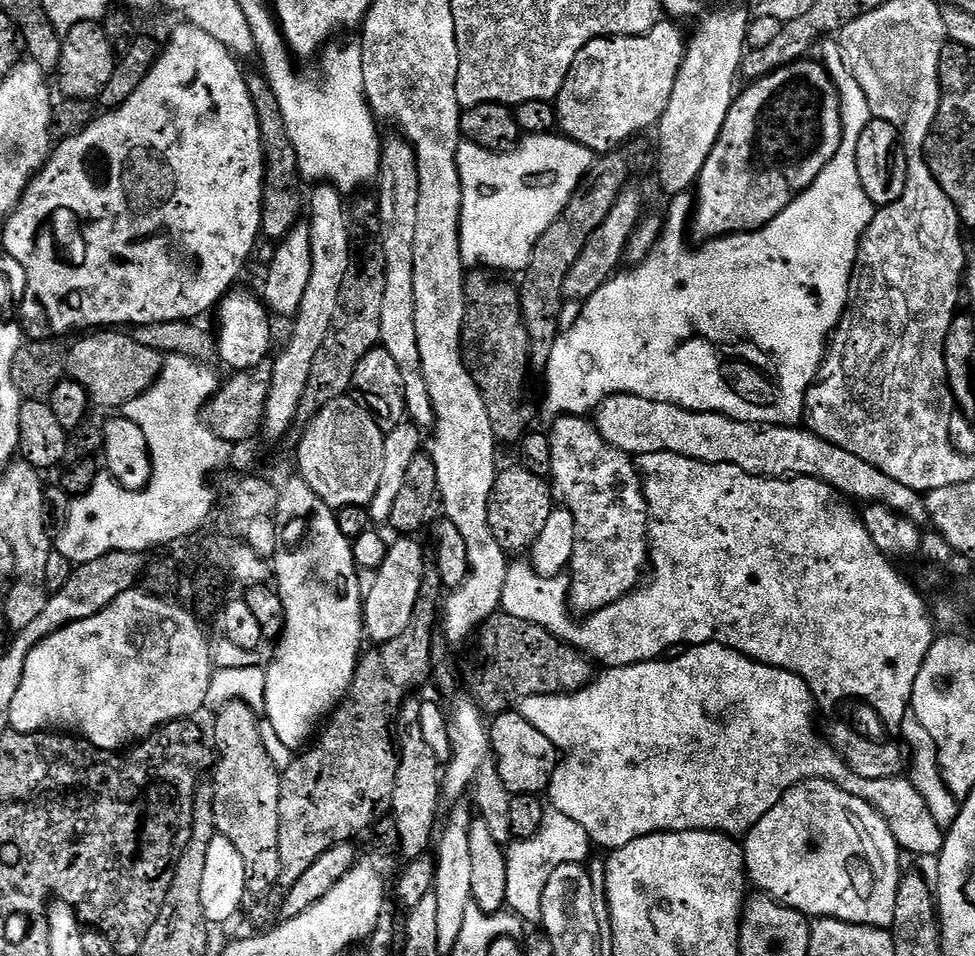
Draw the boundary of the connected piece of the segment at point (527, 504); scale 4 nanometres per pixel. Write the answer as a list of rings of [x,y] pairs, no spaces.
[[[522,466],[515,467],[508,468],[505,472],[503,469],[497,475],[492,497],[489,499],[489,526],[503,551],[520,554],[531,549],[532,544],[541,534],[554,507],[554,492],[545,477],[530,474],[530,470]]]

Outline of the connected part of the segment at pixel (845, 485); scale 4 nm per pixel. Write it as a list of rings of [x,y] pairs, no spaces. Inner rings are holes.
[[[622,392],[618,396],[605,396],[599,401],[600,409],[594,423],[601,438],[610,446],[628,453],[633,458],[646,454],[678,454],[707,464],[738,466],[751,476],[767,476],[773,480],[809,476],[828,484],[849,501],[864,500],[884,504],[892,512],[920,522],[926,516],[926,504],[921,493],[894,482],[879,472],[870,462],[862,462],[854,454],[826,442],[800,426],[783,424],[747,424],[717,412],[691,412],[670,402],[658,402],[645,396],[631,396]]]

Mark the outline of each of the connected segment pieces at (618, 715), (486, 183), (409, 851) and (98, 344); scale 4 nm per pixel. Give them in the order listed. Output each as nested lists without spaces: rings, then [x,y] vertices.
[[[720,643],[691,645],[688,649],[676,655],[678,655],[676,658],[672,656],[648,660],[645,664],[627,664],[625,668],[608,668],[597,678],[597,688],[594,686],[594,680],[594,683],[589,682],[576,692],[558,696],[531,696],[519,701],[518,711],[520,716],[534,730],[546,734],[546,738],[550,738],[553,746],[562,753],[562,759],[557,763],[556,772],[552,775],[552,783],[546,789],[546,796],[550,804],[544,807],[542,822],[539,824],[538,830],[530,839],[511,841],[505,851],[507,858],[507,907],[517,917],[522,920],[524,918],[536,925],[542,922],[542,898],[545,894],[546,883],[550,880],[550,874],[560,865],[585,863],[590,852],[590,839],[594,843],[608,848],[607,850],[615,850],[655,832],[723,832],[736,838],[752,829],[794,785],[802,783],[803,780],[828,780],[831,784],[835,784],[837,788],[846,790],[846,794],[854,794],[865,800],[867,804],[872,805],[887,820],[897,844],[905,853],[913,852],[912,856],[916,858],[922,855],[939,856],[944,845],[946,832],[934,822],[934,817],[930,814],[930,808],[928,808],[922,796],[918,794],[918,790],[914,788],[908,778],[897,778],[895,780],[858,778],[858,774],[854,774],[851,768],[845,764],[844,759],[828,745],[827,739],[822,738],[821,733],[820,736],[816,733],[816,728],[812,725],[813,701],[806,695],[805,685],[795,674],[786,671],[785,668],[759,664],[757,660],[751,660],[748,656],[744,656],[733,648],[728,648],[725,644]]]
[[[548,133],[525,135],[515,148],[500,153],[486,151],[472,141],[463,141],[456,149],[456,165],[463,196],[460,207],[459,252],[464,266],[495,271],[512,268],[523,272],[529,266],[538,238],[553,225],[572,201],[572,197],[577,195],[578,189],[585,183],[584,175],[593,171],[594,154],[563,134]]]
[[[412,696],[404,701],[396,717],[394,729],[397,758],[390,808],[398,826],[398,852],[399,855],[402,854],[403,861],[406,862],[418,859],[423,853],[431,849],[434,840],[432,832],[440,804],[440,786],[430,764],[432,763],[432,749],[427,745],[422,733],[420,712],[423,701],[416,700],[416,698]]]
[[[96,330],[91,334],[84,334],[71,349],[66,352],[66,372],[71,379],[76,380],[85,388],[89,401],[100,408],[123,409],[124,404],[130,403],[132,399],[138,398],[158,377],[162,366],[161,353],[155,352],[149,346],[139,345],[131,335],[123,336],[120,330]]]

